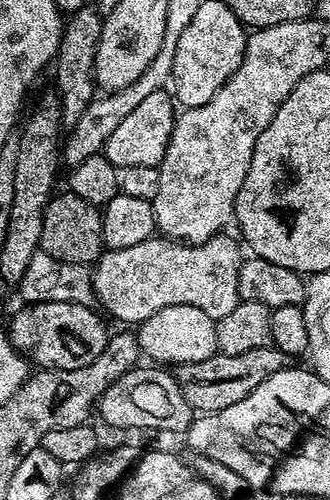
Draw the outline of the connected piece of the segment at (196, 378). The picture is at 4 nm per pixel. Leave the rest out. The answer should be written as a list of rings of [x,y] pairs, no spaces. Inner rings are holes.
[[[257,347],[257,351],[245,351],[241,355],[225,355],[216,352],[214,357],[201,359],[201,363],[185,363],[174,370],[174,377],[180,385],[180,391],[196,414],[219,412],[245,399],[251,391],[261,386],[265,379],[282,369],[289,369],[293,359],[285,351],[269,347]]]

